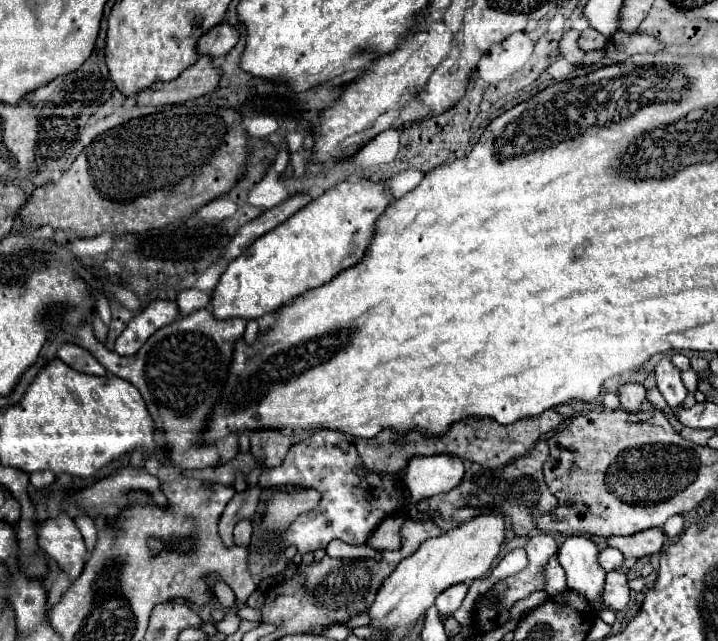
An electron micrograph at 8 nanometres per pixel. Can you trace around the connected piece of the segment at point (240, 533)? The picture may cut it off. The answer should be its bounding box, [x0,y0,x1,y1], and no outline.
[233,519,253,547]

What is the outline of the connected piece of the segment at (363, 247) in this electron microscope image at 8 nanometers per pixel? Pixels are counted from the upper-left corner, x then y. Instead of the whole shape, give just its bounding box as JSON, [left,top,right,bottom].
[211,179,393,319]

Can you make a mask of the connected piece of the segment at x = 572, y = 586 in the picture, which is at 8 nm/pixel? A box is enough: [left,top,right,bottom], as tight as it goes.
[557,537,605,613]

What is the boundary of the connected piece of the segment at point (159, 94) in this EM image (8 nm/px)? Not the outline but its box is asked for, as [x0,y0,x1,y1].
[135,57,219,105]

